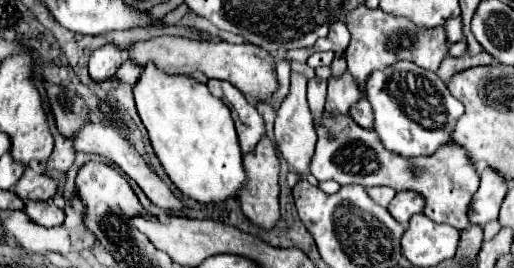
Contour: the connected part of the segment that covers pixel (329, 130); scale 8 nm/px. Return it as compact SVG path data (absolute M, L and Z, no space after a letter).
M326 111L320 121L314 123L318 141L316 151L310 161L310 173L318 181L338 181L340 185L386 185L394 191L416 191L424 197L426 209L424 213L436 223L448 223L456 229L466 229L468 221L468 205L478 189L480 177L470 161L468 153L460 149L454 141L442 145L432 157L400 157L384 149L380 137L372 129L364 129L352 121L352 117L330 117Z

